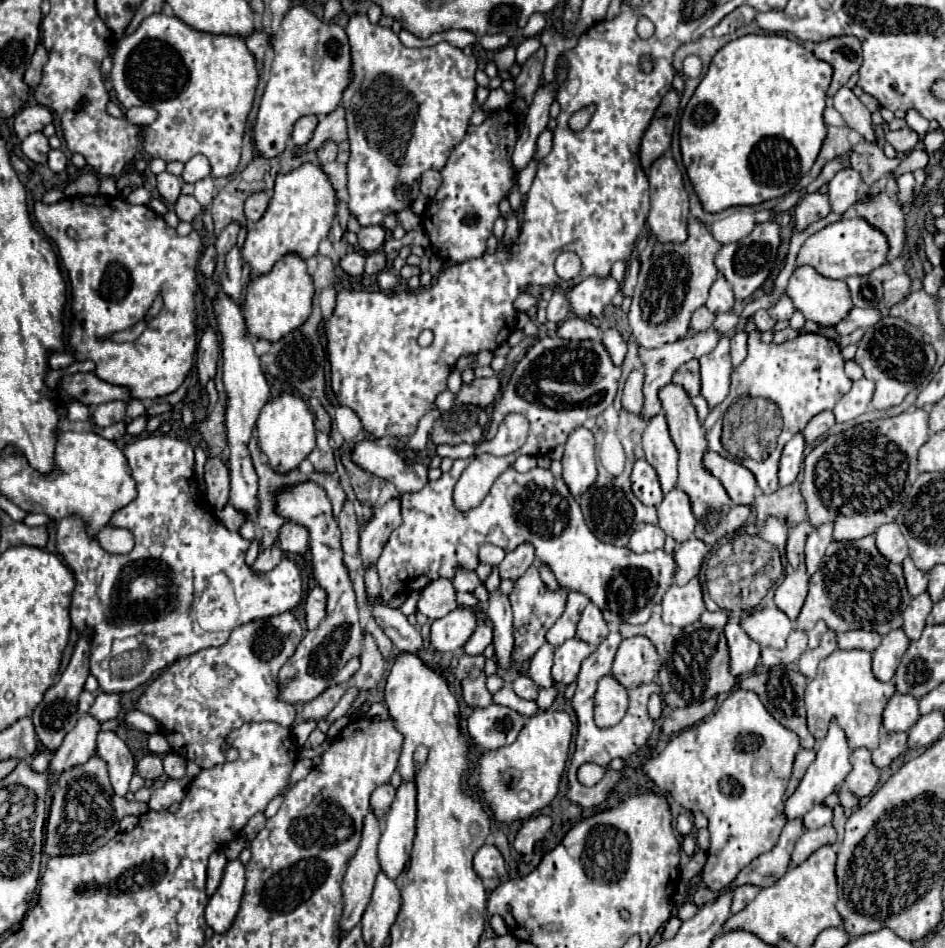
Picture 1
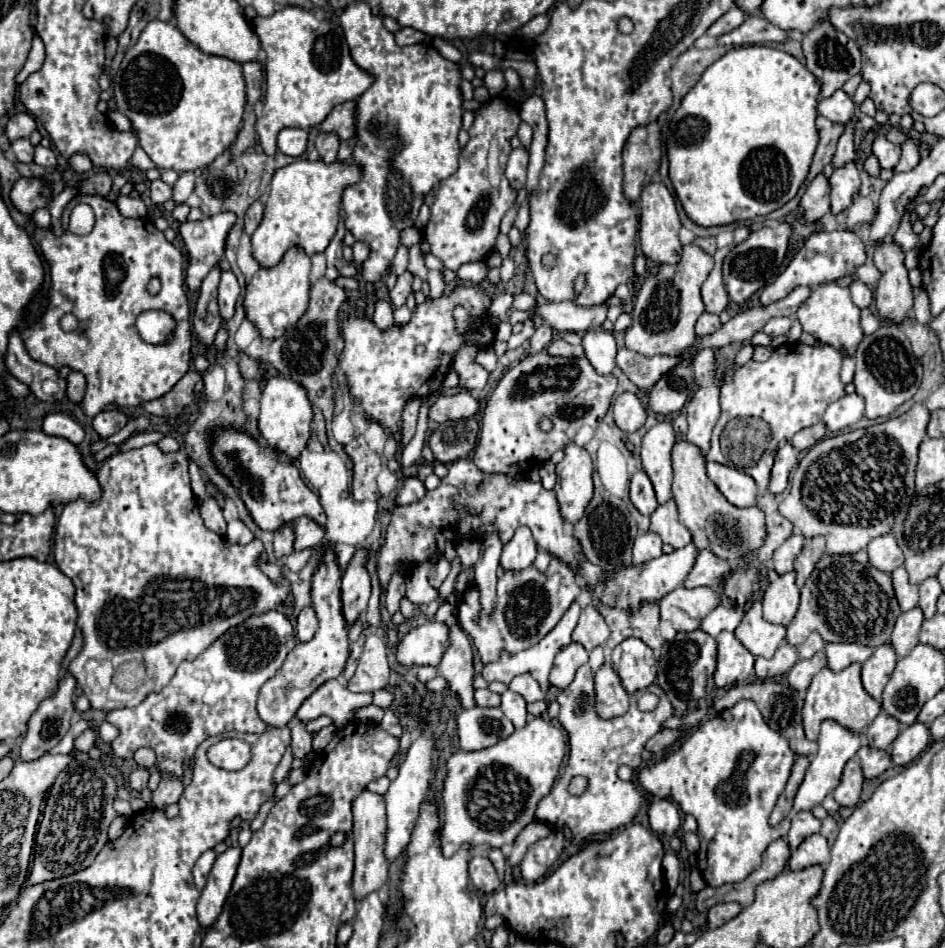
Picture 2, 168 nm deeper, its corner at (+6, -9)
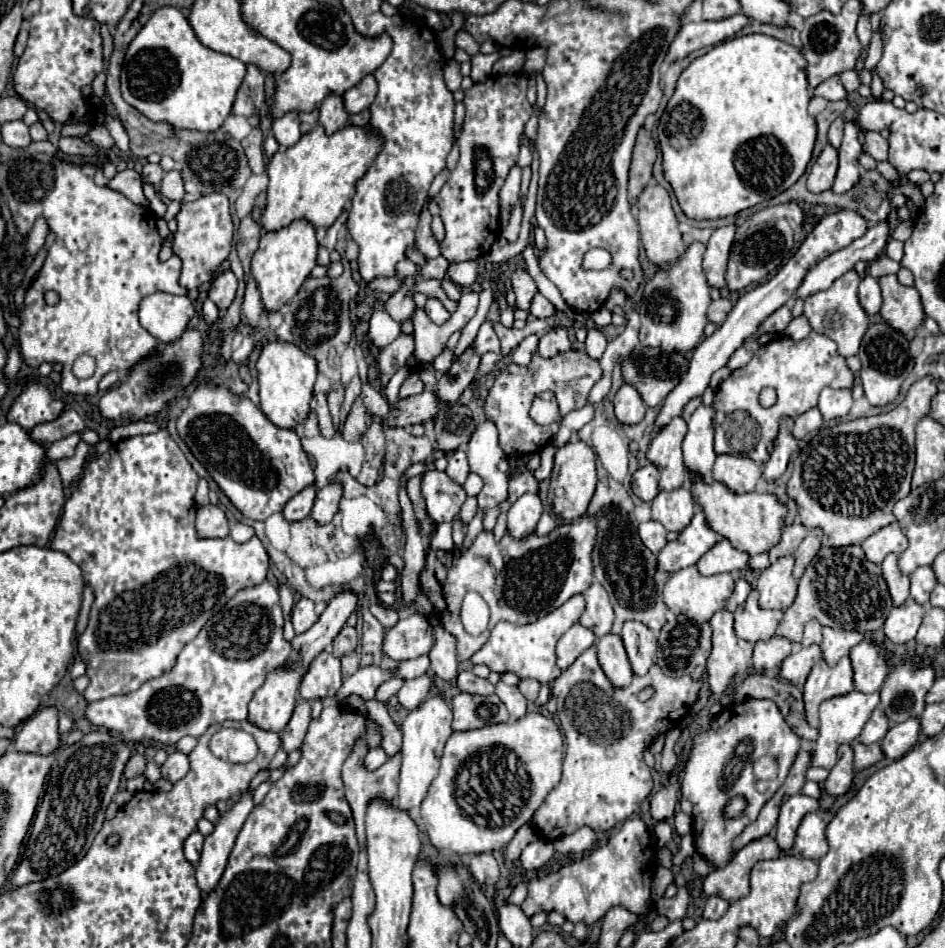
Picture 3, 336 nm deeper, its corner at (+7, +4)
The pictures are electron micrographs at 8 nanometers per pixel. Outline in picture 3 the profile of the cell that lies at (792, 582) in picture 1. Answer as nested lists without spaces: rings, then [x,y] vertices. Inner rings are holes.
[[[788,555],[778,559],[760,573],[758,593],[760,593],[762,609],[786,611],[792,605],[798,587],[798,581],[792,577],[792,565],[794,565],[794,557]]]

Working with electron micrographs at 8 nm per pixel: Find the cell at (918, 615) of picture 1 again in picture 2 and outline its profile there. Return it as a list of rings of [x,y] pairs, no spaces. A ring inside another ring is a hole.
[[[919,608],[903,612],[897,618],[893,634],[891,634],[891,646],[895,648],[899,658],[907,656],[907,652],[911,652],[911,648],[915,648],[915,644],[919,644],[921,624],[923,624],[923,612]]]

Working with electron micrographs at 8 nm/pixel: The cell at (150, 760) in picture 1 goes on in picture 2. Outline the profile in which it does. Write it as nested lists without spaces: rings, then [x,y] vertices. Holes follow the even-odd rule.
[[[137,768],[131,772],[129,776],[129,786],[137,792],[141,792],[145,786],[147,786],[147,780],[149,780],[149,772],[145,768]]]

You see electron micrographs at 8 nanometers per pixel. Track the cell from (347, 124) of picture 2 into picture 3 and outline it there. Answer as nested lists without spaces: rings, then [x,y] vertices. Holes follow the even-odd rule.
[[[366,75],[356,87],[348,89],[344,95],[344,107],[348,113],[362,113],[376,99],[376,81],[372,75]]]

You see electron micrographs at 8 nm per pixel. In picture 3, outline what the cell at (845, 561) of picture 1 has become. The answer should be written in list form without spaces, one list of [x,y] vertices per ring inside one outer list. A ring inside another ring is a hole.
[[[860,545],[822,547],[800,577],[796,601],[784,611],[784,619],[778,625],[776,635],[798,643],[802,639],[802,629],[810,619],[818,619],[820,625],[832,629],[874,633],[882,629],[892,607],[894,605],[888,593],[888,585],[882,577],[882,567],[870,563]]]

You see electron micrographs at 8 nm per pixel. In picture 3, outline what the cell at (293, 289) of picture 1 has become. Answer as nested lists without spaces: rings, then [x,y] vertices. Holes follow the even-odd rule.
[[[298,219],[280,231],[264,233],[260,237],[260,247],[252,257],[252,279],[260,289],[266,311],[280,311],[298,293],[300,285],[316,267],[316,251],[316,231],[312,223],[304,219]]]

